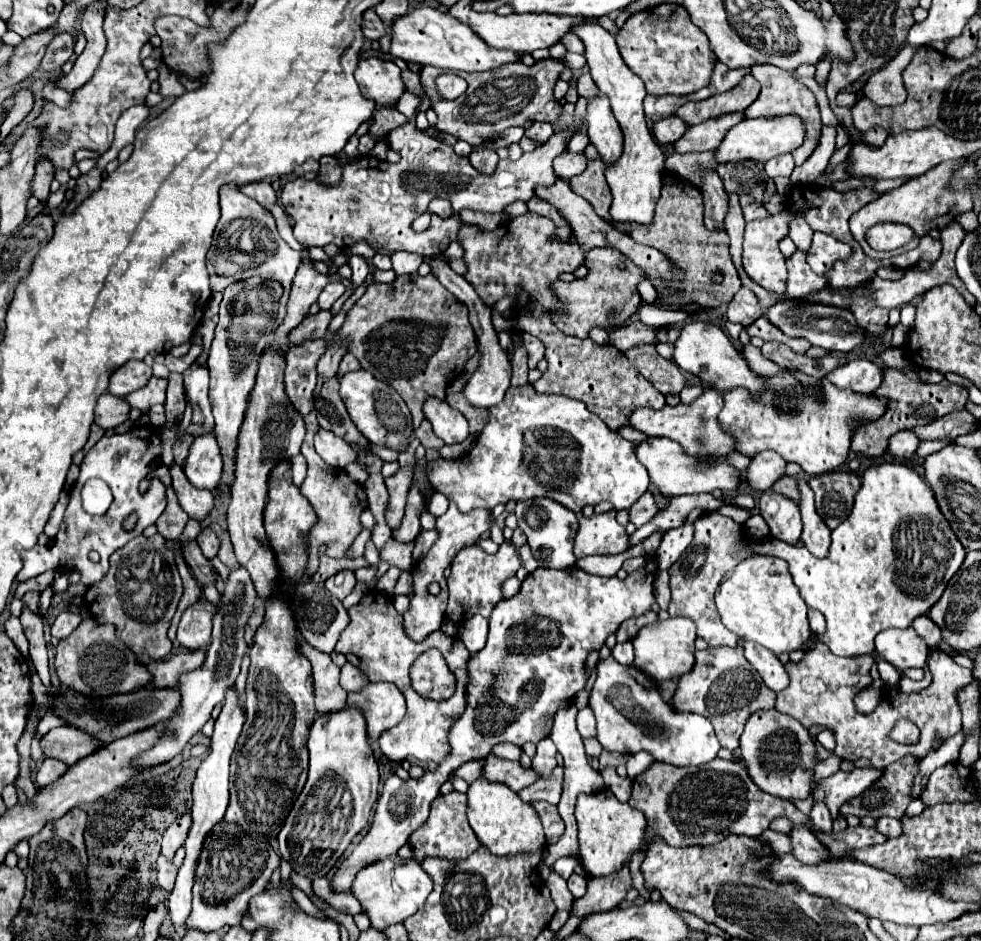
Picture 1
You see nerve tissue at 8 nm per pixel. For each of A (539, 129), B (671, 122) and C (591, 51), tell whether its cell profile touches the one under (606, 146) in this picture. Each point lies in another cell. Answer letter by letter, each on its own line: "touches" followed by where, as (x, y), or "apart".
A: apart
B: apart
C: touches (618, 124)

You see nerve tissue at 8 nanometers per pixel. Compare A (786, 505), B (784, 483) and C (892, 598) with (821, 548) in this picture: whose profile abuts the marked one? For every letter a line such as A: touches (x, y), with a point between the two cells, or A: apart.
A: touches (801, 523)
B: touches (799, 491)
C: touches (817, 556)

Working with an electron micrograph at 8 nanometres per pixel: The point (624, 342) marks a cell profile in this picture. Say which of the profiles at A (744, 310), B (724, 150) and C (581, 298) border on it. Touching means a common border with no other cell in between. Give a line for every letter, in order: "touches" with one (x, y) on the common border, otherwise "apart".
A: apart
B: apart
C: touches (617, 327)

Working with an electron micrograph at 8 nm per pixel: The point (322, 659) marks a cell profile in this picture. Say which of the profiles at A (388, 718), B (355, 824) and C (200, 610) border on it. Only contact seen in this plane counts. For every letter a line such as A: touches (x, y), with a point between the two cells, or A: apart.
A: touches (346, 699)
B: touches (331, 712)
C: apart

